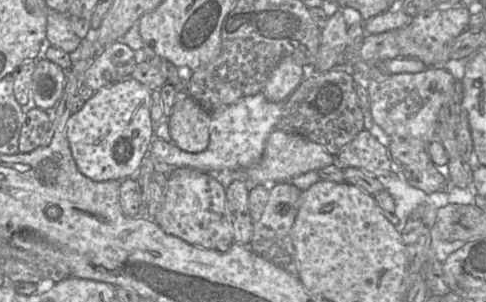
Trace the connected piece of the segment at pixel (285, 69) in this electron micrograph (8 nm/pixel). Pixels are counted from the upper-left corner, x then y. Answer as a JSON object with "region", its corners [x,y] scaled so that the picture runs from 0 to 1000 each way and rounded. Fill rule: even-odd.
{"region":[[[584,189],[553,252],[541,308],[556,338],[591,331],[626,262],[630,222]]]}

